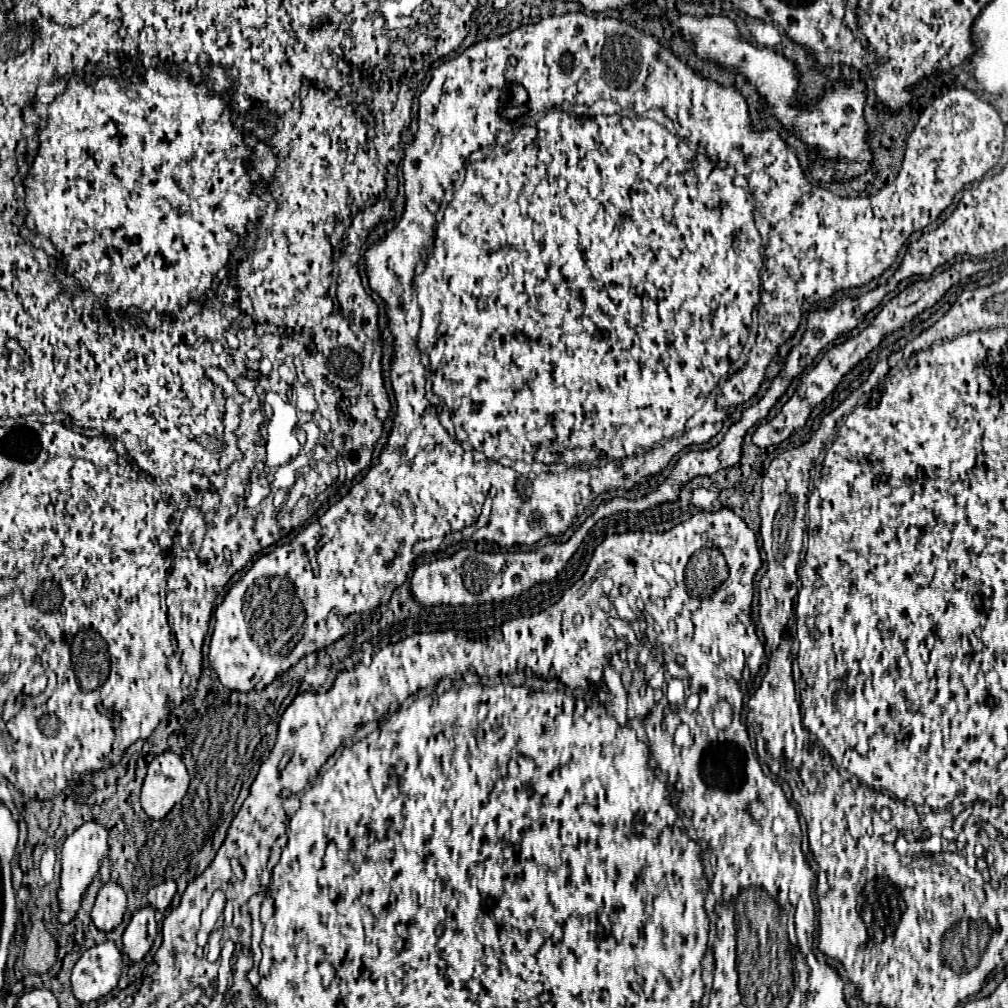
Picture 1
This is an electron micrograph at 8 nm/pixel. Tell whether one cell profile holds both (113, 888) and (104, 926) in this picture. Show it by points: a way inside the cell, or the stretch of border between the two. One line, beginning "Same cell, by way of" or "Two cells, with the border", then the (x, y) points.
Same cell, by way of (112, 908)

